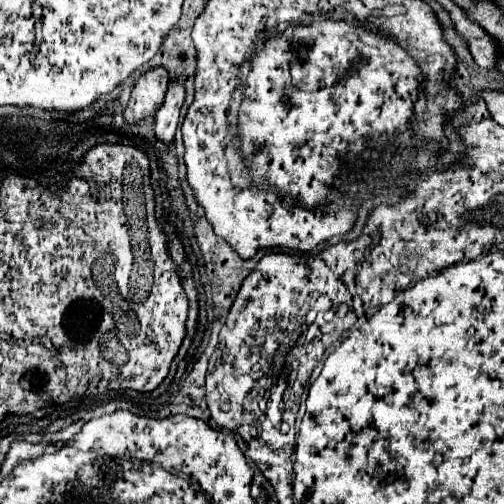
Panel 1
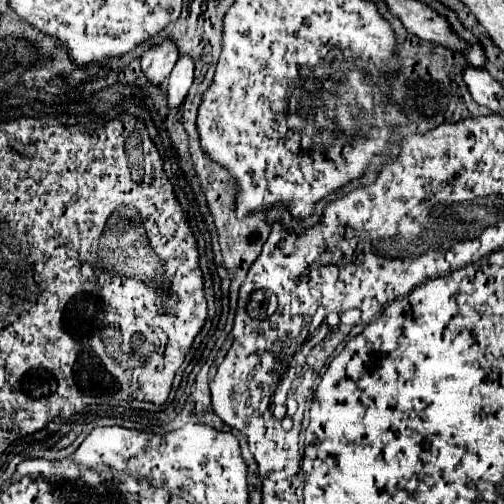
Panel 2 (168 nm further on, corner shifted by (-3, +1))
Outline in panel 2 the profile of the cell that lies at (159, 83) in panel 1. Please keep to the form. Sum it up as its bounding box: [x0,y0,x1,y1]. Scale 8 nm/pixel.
[141,42,179,86]

